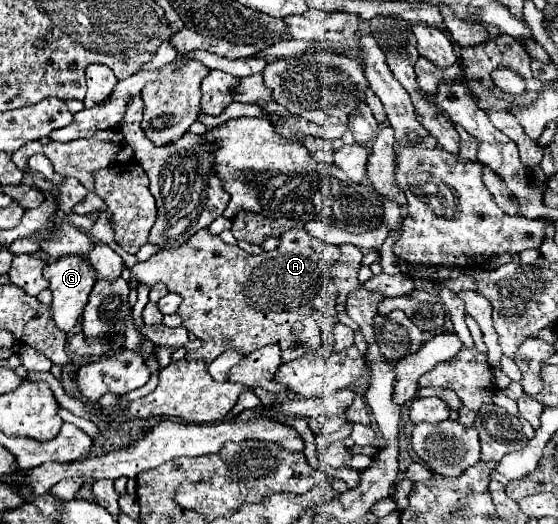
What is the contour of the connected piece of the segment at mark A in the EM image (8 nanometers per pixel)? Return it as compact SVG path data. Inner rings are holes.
M200 229L180 249L158 251L148 261L136 263L132 267L132 277L136 277L138 283L146 283L150 287L162 281L168 287L168 291L178 293L182 297L182 303L178 307L182 325L198 339L202 339L202 347L188 351L186 359L202 359L206 363L212 363L218 355L222 355L228 349L236 349L242 351L242 355L248 355L258 347L270 343L280 347L282 363L300 359L306 353L318 353L320 357L324 353L324 357L328 357L334 345L332 331L338 323L338 289L331 277L331 268L340 257L340 249L336 245L330 247L332 249L326 249L324 241L318 241L304 229L290 229L282 233L282 237L278 237L278 247L274 251L266 251L252 257L240 247L224 243L218 235L212 235L208 229Z

